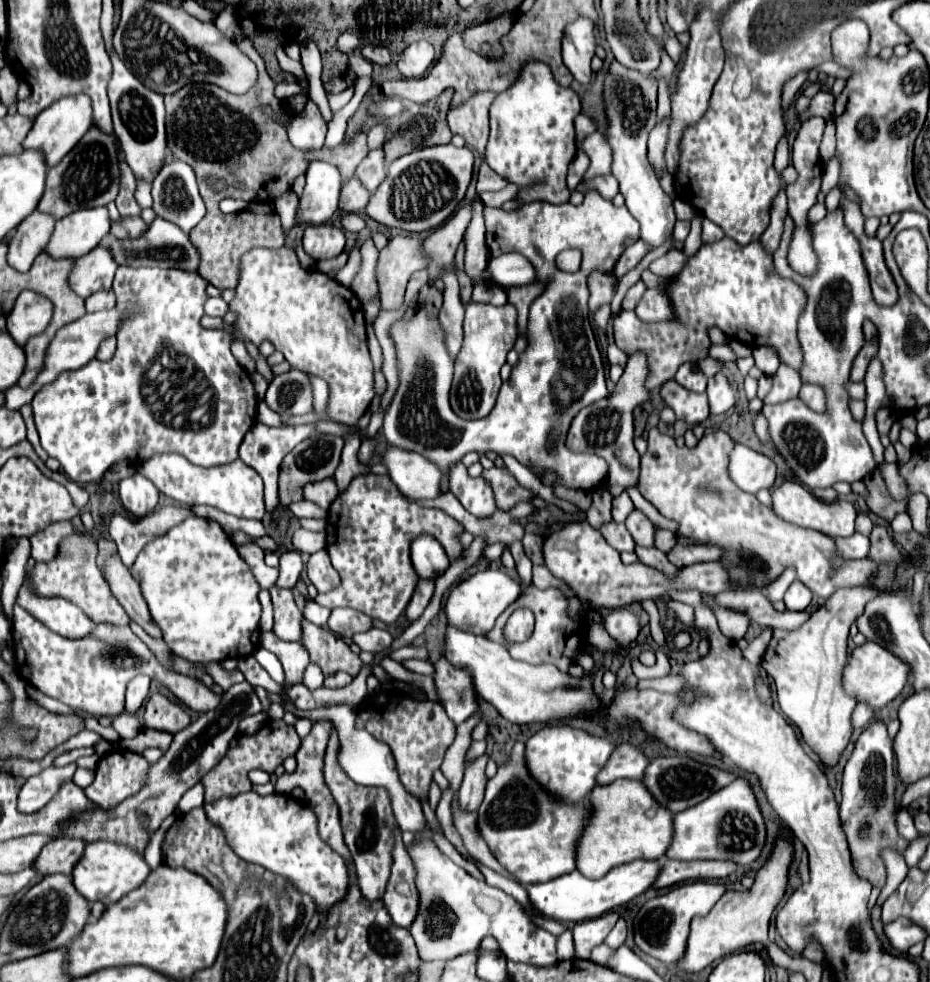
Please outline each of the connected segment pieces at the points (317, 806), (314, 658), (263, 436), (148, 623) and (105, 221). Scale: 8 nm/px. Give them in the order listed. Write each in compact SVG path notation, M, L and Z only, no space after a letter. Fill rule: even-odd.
M317 720L309 732L307 738L301 740L301 746L297 750L297 770L293 774L283 774L277 778L275 790L279 794L289 794L293 788L301 788L305 792L305 800L307 804L313 808L313 812L317 814L319 820L319 834L323 836L323 840L327 840L327 844L331 848L335 848L335 852L343 852L343 856L347 856L347 860L351 860L347 846L343 844L343 834L341 834L341 826L339 826L339 808L335 804L335 800L331 800L331 792L327 792L325 780L323 780L323 754L329 742L329 734L331 734L331 720Z
M307 620L301 622L301 628L303 628L301 644L309 652L309 662L317 664L325 678L333 676L339 668L351 672L351 676L357 676L361 660L357 654L351 652L351 648L339 636Z
M257 422L257 424L247 432L247 436L245 436L245 440L243 440L241 448L239 448L239 458L241 458L247 466L251 466L253 470L257 470L257 472L261 474L261 478L263 478L263 482L265 482L265 506L267 506L267 512L269 512L271 508L275 508L275 504L279 504L279 500L277 500L277 474L279 474L279 464L281 464L281 460L283 460L299 442L303 442L305 438L309 438L315 430L317 430L317 428L315 428L313 424L269 428L269 426L265 426L265 424L259 424L259 422Z
M115 556L107 562L107 576L105 580L111 584L111 592L115 592L115 598L119 604L123 604L125 612L129 614L131 620L135 620L149 636L153 638L163 638L163 632L155 622L151 620L149 606L143 600L143 594L139 590L139 582L131 576L131 572L123 566L121 558Z
M105 206L85 208L57 220L45 252L51 256L83 256L95 248L111 230L111 218Z

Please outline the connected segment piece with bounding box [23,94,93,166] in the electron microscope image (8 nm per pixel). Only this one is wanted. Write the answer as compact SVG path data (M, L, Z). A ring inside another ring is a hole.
M85 94L79 96L63 96L55 100L49 108L45 108L37 118L35 118L35 128L27 134L27 140L23 142L25 148L39 148L47 156L47 164L55 166L61 162L61 158L81 140L81 136L93 126L93 116L91 116L91 100Z

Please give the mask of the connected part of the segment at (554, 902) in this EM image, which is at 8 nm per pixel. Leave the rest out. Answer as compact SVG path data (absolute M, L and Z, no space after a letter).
M635 860L635 862L623 864L623 866L615 866L601 880L585 878L579 870L575 870L575 872L563 874L559 878L553 878L549 882L529 884L529 886L525 886L525 890L529 894L533 908L537 908L539 914L559 920L559 922L561 920L563 922L581 922L587 918L597 918L617 906L623 906L629 900L633 900L635 896L649 890L655 884L661 868L663 868L661 860Z

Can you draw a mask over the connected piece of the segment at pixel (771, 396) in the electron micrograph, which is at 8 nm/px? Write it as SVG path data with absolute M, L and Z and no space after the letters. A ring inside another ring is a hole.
M785 364L779 366L779 370L773 374L773 390L767 394L763 400L765 404L775 404L775 402L785 402L791 398L797 398L799 388L801 388L801 376L793 368L787 368Z

